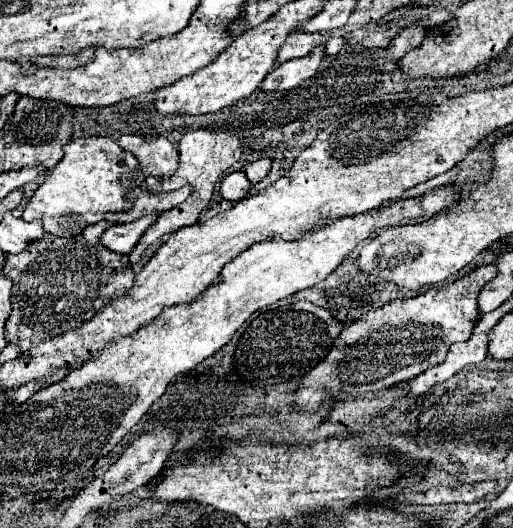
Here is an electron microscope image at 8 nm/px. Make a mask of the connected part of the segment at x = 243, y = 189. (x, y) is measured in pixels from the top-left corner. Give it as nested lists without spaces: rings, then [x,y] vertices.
[[[233,171],[221,181],[221,197],[229,201],[239,201],[247,197],[249,189],[251,189],[251,183],[243,171]]]

